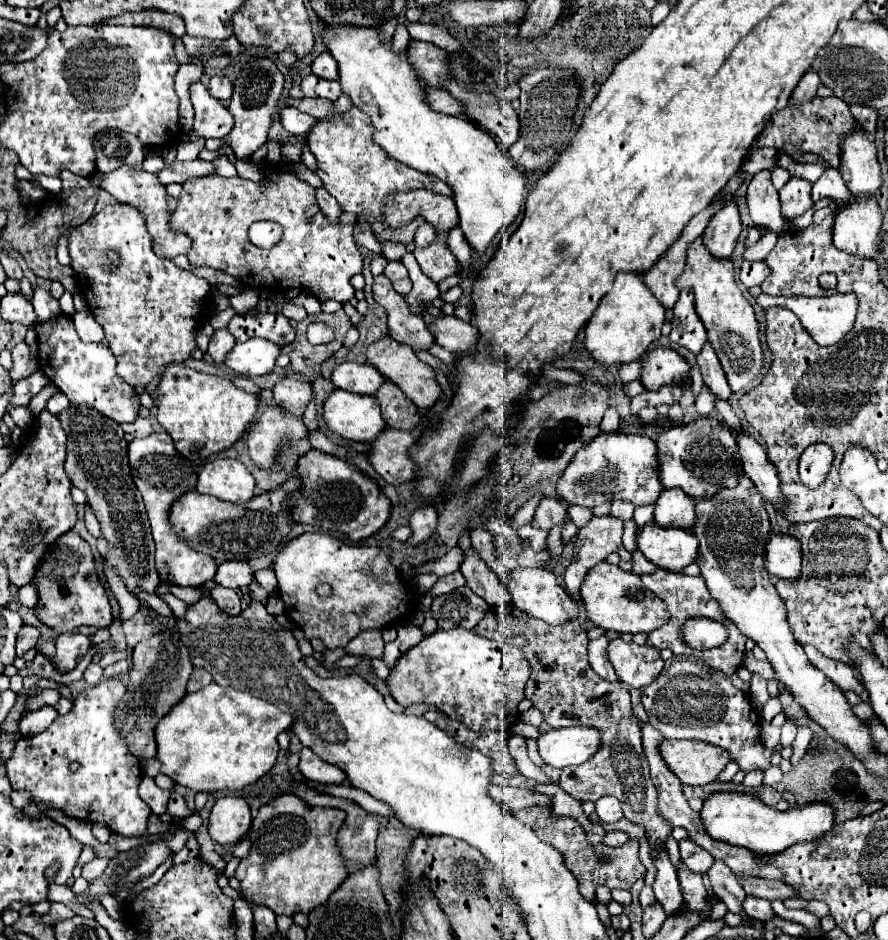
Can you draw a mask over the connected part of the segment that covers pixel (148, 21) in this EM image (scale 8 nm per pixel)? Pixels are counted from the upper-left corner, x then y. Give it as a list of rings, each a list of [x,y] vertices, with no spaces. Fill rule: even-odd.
[[[142,10],[142,12],[134,12],[134,14],[122,14],[114,20],[104,21],[94,27],[102,28],[106,25],[158,26],[160,30],[172,30],[172,34],[176,34],[176,38],[182,38],[186,34],[184,22],[178,16],[166,14],[162,10]]]

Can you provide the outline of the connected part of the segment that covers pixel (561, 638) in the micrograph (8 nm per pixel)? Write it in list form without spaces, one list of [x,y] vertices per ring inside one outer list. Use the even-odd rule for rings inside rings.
[[[512,604],[502,606],[500,610],[492,608],[476,626],[476,632],[484,638],[490,640],[502,640],[508,644],[514,644],[516,648],[520,648],[532,668],[532,674],[526,682],[526,698],[532,700],[534,708],[538,708],[544,714],[544,722],[550,728],[560,728],[560,726],[592,726],[598,728],[602,734],[602,746],[600,750],[584,764],[574,766],[574,768],[562,768],[560,772],[560,788],[564,792],[568,792],[570,796],[574,796],[580,802],[596,802],[602,796],[616,796],[622,804],[622,812],[624,818],[628,818],[632,824],[638,824],[646,830],[646,838],[650,842],[650,856],[652,860],[658,854],[658,846],[666,846],[666,840],[670,838],[672,826],[668,826],[668,822],[664,822],[664,818],[660,818],[660,814],[656,814],[656,788],[652,784],[650,778],[650,768],[648,762],[644,758],[644,750],[642,750],[642,738],[640,738],[640,722],[634,716],[634,708],[630,702],[630,688],[624,682],[608,682],[604,678],[600,678],[588,662],[588,636],[582,630],[582,626],[576,622],[576,618],[572,622],[568,622],[568,626],[548,626],[546,622],[534,620],[534,618],[526,618],[526,622],[520,622],[520,610]]]

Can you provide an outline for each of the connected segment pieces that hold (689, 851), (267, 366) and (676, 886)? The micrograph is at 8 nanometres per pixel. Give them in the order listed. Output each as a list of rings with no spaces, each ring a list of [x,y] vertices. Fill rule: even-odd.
[[[690,838],[680,840],[678,846],[680,846],[680,858],[682,858],[682,864],[684,864],[690,872],[704,876],[704,874],[712,868],[712,862],[714,862],[712,854],[708,854],[704,848],[696,846]]]
[[[252,338],[246,342],[238,342],[234,350],[228,352],[224,364],[238,374],[254,378],[270,374],[274,370],[274,362],[278,356],[280,346],[262,338]]]
[[[660,850],[654,864],[658,868],[658,876],[656,876],[656,882],[652,886],[656,900],[664,906],[666,914],[676,914],[676,910],[684,910],[686,902],[682,898],[678,874],[676,874],[676,868],[672,866],[670,858],[668,858],[668,852]]]

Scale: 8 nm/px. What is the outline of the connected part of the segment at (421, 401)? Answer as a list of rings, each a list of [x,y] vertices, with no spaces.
[[[382,336],[380,340],[376,340],[374,344],[368,346],[366,358],[368,358],[368,362],[370,362],[384,378],[392,380],[418,408],[430,408],[430,406],[440,398],[442,390],[440,390],[440,386],[438,386],[438,382],[436,382],[436,378],[434,378],[434,370],[432,370],[428,364],[420,362],[420,360],[416,358],[416,354],[412,352],[410,346],[400,344],[400,342],[396,342],[394,338],[390,338],[390,336]]]

